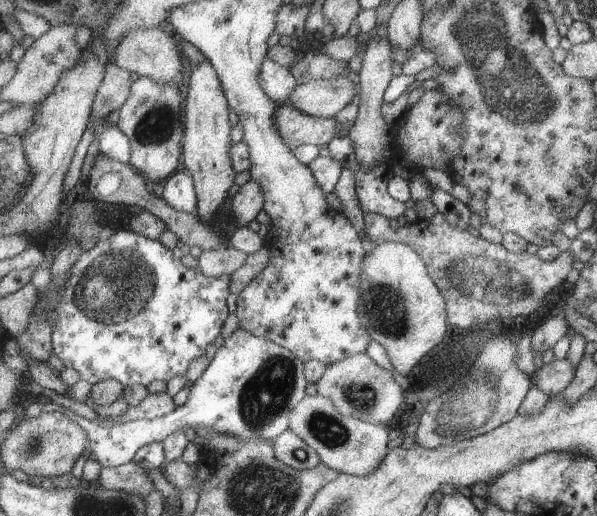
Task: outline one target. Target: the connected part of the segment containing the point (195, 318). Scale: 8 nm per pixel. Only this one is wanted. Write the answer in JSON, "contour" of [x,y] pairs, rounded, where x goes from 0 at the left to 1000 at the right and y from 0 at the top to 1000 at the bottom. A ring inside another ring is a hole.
{"contour":[[[196,444],[191,453],[179,465],[164,467],[157,481],[141,486],[127,508],[117,517],[117,535],[107,545],[107,550],[95,552],[95,547],[85,543],[72,566],[62,562],[62,583],[57,610],[79,620],[90,638],[85,651],[85,665],[90,669],[89,684],[104,698],[109,713],[121,713],[132,725],[137,738],[144,738],[152,746],[159,746],[173,736],[191,734],[203,740],[209,750],[221,744],[238,744],[248,748],[258,736],[275,736],[281,740],[288,733],[308,731],[315,709],[322,698],[328,698],[332,690],[338,690],[348,674],[348,667],[355,667],[372,640],[372,628],[382,612],[379,601],[379,578],[382,578],[382,550],[385,550],[385,531],[363,537],[347,537],[335,519],[312,519],[302,504],[295,504],[288,496],[288,488],[281,481],[275,481],[265,465],[238,457],[235,452],[216,446]],[[85,603],[95,610],[95,618],[84,612]]]}

